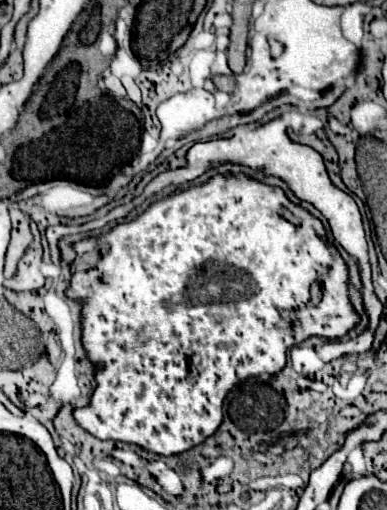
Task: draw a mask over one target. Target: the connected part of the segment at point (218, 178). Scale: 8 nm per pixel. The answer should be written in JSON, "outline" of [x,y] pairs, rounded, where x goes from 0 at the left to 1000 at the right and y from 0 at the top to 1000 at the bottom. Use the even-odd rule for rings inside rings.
{"outline":[[[566,337],[566,341],[545,345],[530,361],[494,361],[483,369],[463,369],[457,376],[442,376],[432,388],[395,396],[349,431],[313,435],[261,463],[235,463],[235,467],[194,475],[189,490],[194,490],[199,506],[189,510],[189,541],[168,569],[168,580],[194,588],[209,600],[209,675],[225,694],[225,706],[245,718],[240,741],[251,749],[230,792],[214,800],[194,800],[189,820],[214,843],[225,843],[230,851],[240,851],[256,863],[302,863],[302,867],[354,871],[354,875],[364,875],[385,886],[416,890],[416,894],[468,890],[488,878],[530,867],[540,855],[550,855],[576,824],[576,784],[623,741],[664,737],[680,729],[716,733],[736,722],[736,710],[742,710],[736,694],[752,678],[767,678],[773,671],[783,671],[804,659],[829,659],[829,663],[850,663],[850,667],[881,663],[933,631],[933,620],[917,612],[917,604],[902,588],[902,522],[886,510],[886,502],[876,498],[876,490],[860,478],[850,478],[845,455],[840,455],[829,431],[814,427],[788,408],[757,400],[721,365],[674,361],[669,353],[659,353],[628,337],[618,337],[618,341]],[[643,545],[659,553],[659,576],[649,576],[649,584],[638,584],[638,565],[649,565]]]}

